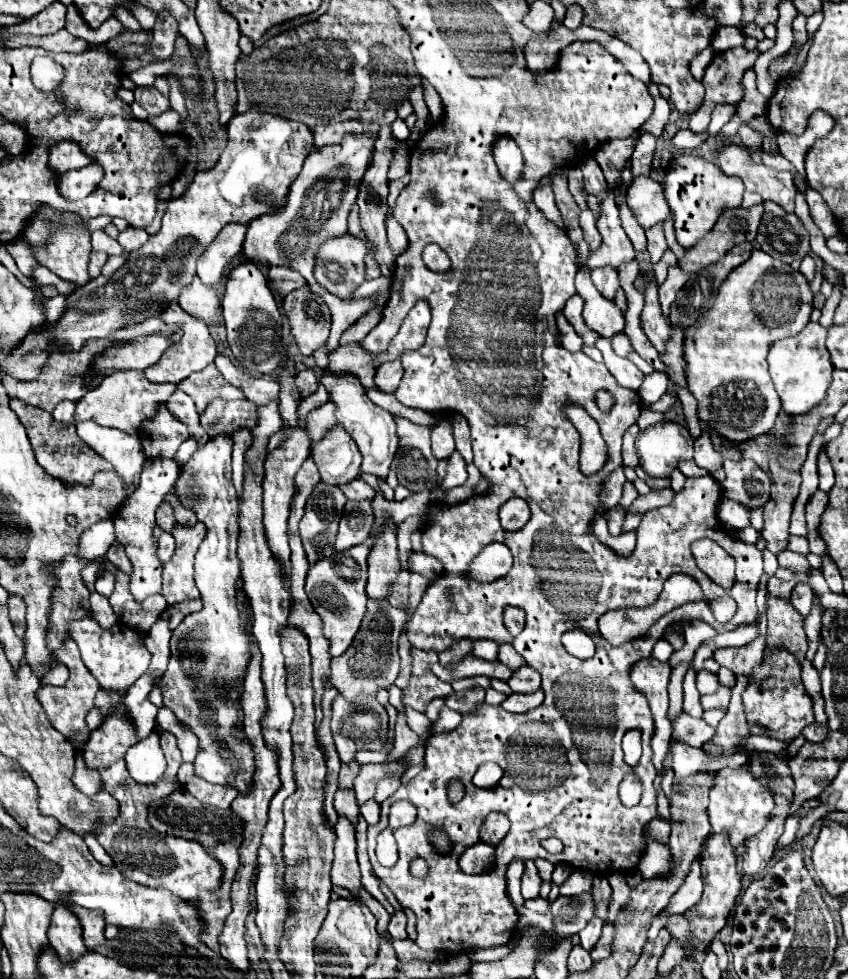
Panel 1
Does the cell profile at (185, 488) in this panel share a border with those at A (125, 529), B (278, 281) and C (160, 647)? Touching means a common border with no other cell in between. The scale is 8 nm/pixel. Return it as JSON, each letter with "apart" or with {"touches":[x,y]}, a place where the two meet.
{"A":{"touches":[177,476]},"B":"apart","C":{"touches":[170,639]}}

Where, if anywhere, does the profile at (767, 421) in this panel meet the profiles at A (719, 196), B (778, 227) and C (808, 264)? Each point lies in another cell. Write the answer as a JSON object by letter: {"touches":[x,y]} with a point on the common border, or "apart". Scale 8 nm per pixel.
{"A":"apart","B":{"touches":[765,252]},"C":{"touches":[804,276]}}

